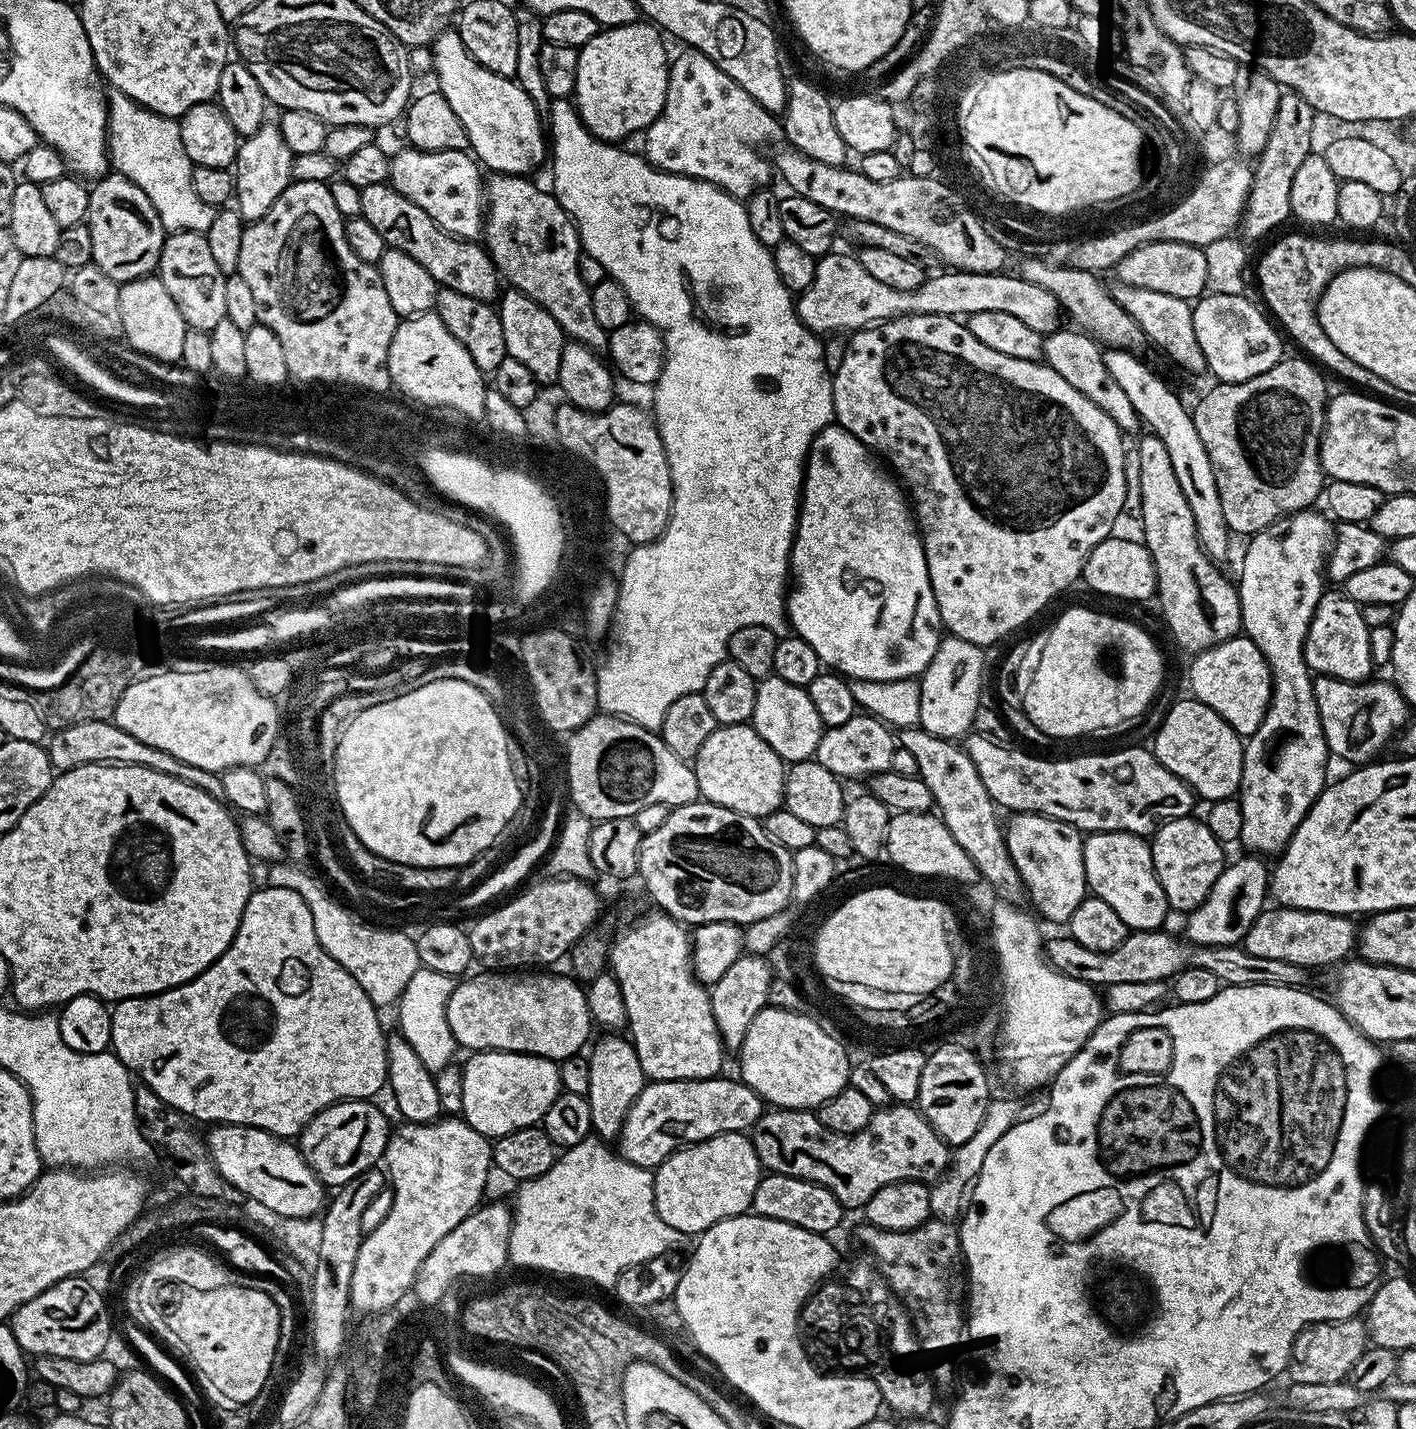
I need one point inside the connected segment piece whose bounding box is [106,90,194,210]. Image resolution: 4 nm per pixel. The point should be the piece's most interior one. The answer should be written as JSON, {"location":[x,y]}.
{"location":[146,147]}

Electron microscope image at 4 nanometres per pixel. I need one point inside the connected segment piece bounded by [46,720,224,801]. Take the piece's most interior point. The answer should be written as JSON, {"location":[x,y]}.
{"location":[95,741]}

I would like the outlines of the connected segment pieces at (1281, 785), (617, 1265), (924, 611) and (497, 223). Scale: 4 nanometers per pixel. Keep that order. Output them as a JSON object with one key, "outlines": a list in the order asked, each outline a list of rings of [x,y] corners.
{"outlines":[[[[1316,511],[1294,512],[1251,537],[1247,541],[1243,573],[1238,580],[1243,635],[1248,636],[1254,646],[1258,646],[1258,650],[1262,650],[1268,669],[1272,671],[1272,700],[1268,703],[1258,730],[1247,737],[1242,762],[1242,782],[1238,793],[1242,806],[1242,834],[1239,843],[1248,847],[1245,849],[1255,850],[1260,854],[1279,854],[1284,851],[1288,839],[1326,787],[1324,771],[1328,768],[1330,753],[1322,734],[1322,722],[1312,689],[1314,676],[1304,660],[1304,643],[1318,602],[1326,594],[1326,561],[1336,542],[1336,528],[1323,511]]],[[[595,1134],[587,1136],[582,1142],[578,1142],[578,1146],[563,1149],[557,1155],[556,1161],[550,1166],[550,1170],[546,1170],[546,1174],[542,1174],[533,1180],[525,1180],[517,1187],[520,1189],[516,1192],[516,1204],[514,1203],[512,1208],[512,1233],[510,1234],[510,1246],[508,1247],[508,1259],[513,1265],[516,1263],[520,1268],[537,1268],[540,1272],[557,1272],[560,1276],[577,1276],[580,1280],[589,1280],[592,1284],[601,1284],[602,1287],[611,1289],[615,1285],[618,1274],[622,1270],[626,1270],[626,1266],[646,1262],[663,1252],[679,1249],[681,1247],[680,1243],[685,1243],[684,1233],[666,1226],[666,1222],[662,1222],[662,1218],[658,1214],[654,1202],[654,1186],[652,1185],[653,1169],[634,1166],[629,1160],[624,1159],[613,1149],[612,1153],[608,1148],[611,1147],[599,1136]]],[[[833,422],[820,431],[814,438],[814,442],[808,451],[808,459],[804,461],[804,487],[800,490],[800,514],[796,522],[796,538],[792,542],[792,559],[790,561],[790,591],[786,596],[786,619],[790,625],[791,631],[795,635],[801,636],[810,646],[814,646],[814,654],[818,654],[821,665],[827,666],[831,671],[851,680],[869,680],[870,682],[890,682],[891,680],[916,680],[930,666],[931,659],[934,658],[935,651],[942,639],[942,625],[940,615],[938,614],[938,605],[934,602],[934,590],[930,586],[930,574],[926,566],[926,554],[924,553],[924,542],[920,539],[918,525],[914,519],[913,509],[910,507],[909,497],[905,489],[898,483],[897,477],[891,471],[880,469],[881,461],[874,455],[872,449],[867,448],[862,441],[854,438],[854,434],[847,432],[845,428]]],[[[497,172],[489,177],[486,180],[486,223],[483,235],[488,236],[486,247],[496,264],[496,271],[507,283],[508,280],[512,283],[509,285],[515,291],[525,292],[529,298],[538,301],[564,327],[565,333],[575,343],[584,344],[593,350],[607,349],[609,333],[598,326],[598,318],[594,318],[592,293],[580,273],[582,245],[575,223],[556,201],[555,195],[531,184],[527,175],[507,176],[504,172]]]]}

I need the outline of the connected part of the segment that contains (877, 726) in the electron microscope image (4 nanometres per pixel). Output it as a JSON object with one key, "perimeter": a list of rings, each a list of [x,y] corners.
{"perimeter":[[[857,714],[850,718],[850,722],[842,722],[842,726],[824,729],[814,759],[816,763],[826,766],[826,770],[830,770],[841,781],[863,781],[865,778],[892,771],[896,747],[897,737],[888,724],[873,715]]]}

